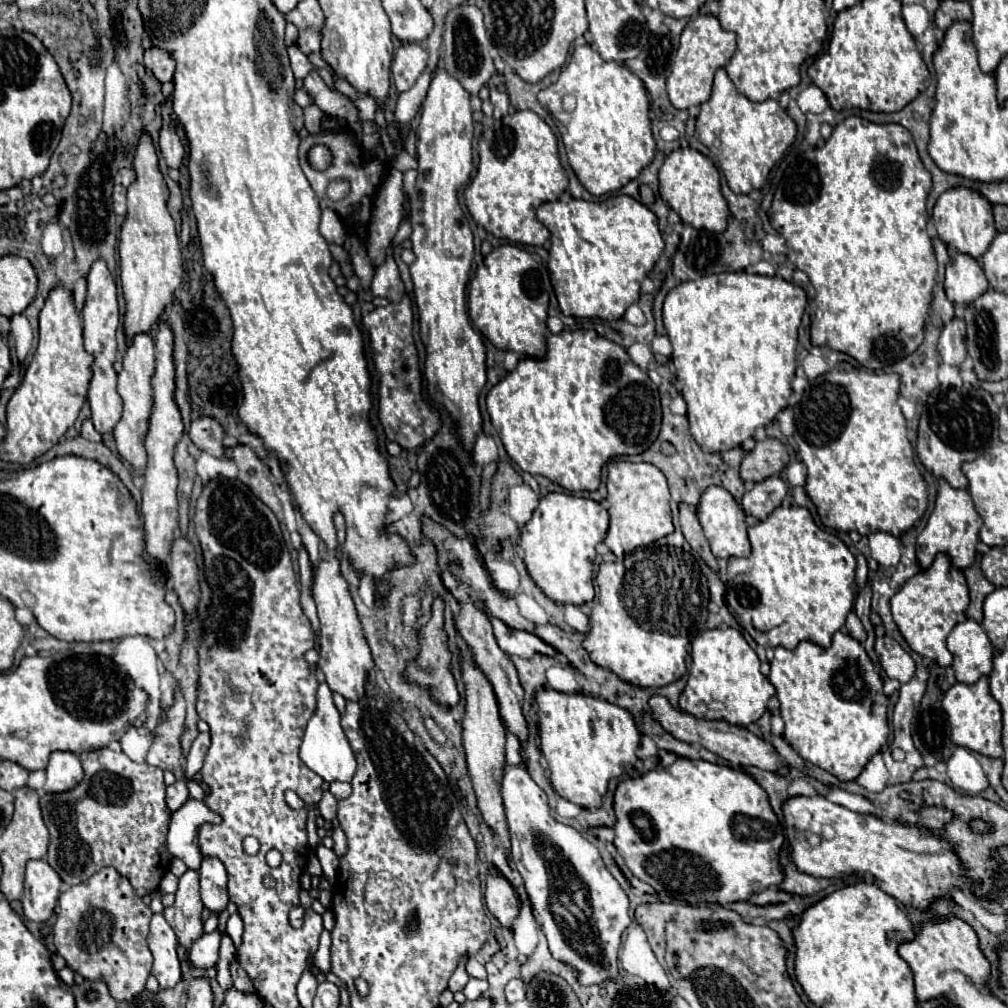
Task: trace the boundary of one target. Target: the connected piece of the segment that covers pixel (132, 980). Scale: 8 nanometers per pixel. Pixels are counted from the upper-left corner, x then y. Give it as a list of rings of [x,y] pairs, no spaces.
[[[106,867],[92,875],[88,881],[70,887],[58,899],[58,921],[54,925],[54,945],[56,953],[66,959],[66,965],[80,973],[84,979],[104,979],[110,987],[110,993],[118,1001],[130,1001],[138,995],[144,985],[146,977],[152,969],[152,955],[146,945],[148,937],[148,923],[152,911],[144,901],[134,893],[130,881],[118,875],[112,867]]]

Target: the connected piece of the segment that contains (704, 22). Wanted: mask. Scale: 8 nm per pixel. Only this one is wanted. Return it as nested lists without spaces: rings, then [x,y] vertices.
[[[698,15],[688,21],[680,37],[680,47],[676,59],[672,61],[672,73],[666,81],[670,103],[676,109],[688,109],[692,105],[702,105],[710,99],[712,79],[718,67],[724,67],[736,53],[736,35],[724,31],[714,15]]]

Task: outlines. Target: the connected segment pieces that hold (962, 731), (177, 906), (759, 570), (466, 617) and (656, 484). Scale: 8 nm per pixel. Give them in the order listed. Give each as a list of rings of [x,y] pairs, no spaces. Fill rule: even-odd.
[[[980,677],[976,683],[956,683],[952,685],[942,699],[942,709],[948,715],[950,721],[950,739],[958,747],[966,747],[970,751],[976,751],[986,757],[1002,757],[1002,711],[998,701],[990,695],[988,689],[988,677]]]
[[[188,869],[180,877],[174,905],[164,909],[164,917],[174,929],[178,943],[186,949],[188,957],[192,943],[204,935],[204,921],[202,921],[204,905],[200,897],[199,881],[198,871]]]
[[[796,505],[778,507],[766,521],[750,527],[748,537],[752,541],[750,557],[730,557],[726,571],[726,601],[738,623],[762,647],[794,649],[802,639],[828,647],[854,605],[856,559],[850,549],[836,535],[820,529],[806,507]]]
[[[462,603],[460,605],[460,613],[456,617],[456,627],[462,635],[462,639],[466,641],[466,645],[470,647],[472,651],[472,657],[476,661],[476,665],[482,669],[484,677],[488,679],[488,683],[492,685],[494,689],[494,695],[498,699],[498,705],[500,705],[500,717],[506,725],[506,729],[518,737],[520,743],[526,743],[528,741],[528,723],[522,715],[522,703],[524,703],[524,689],[518,681],[518,671],[514,669],[514,663],[510,661],[510,657],[498,647],[496,639],[494,639],[494,633],[492,633],[492,625],[490,625],[490,619],[484,611],[476,609],[472,603]]]
[[[612,461],[608,463],[608,503],[610,503],[610,529],[604,539],[606,547],[620,559],[638,548],[666,537],[674,531],[672,511],[670,511],[670,491],[664,473],[650,463],[628,463]]]

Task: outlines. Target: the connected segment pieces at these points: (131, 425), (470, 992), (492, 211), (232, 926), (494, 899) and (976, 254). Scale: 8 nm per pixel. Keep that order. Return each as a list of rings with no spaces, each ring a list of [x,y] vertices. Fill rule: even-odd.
[[[136,335],[134,341],[128,345],[124,361],[122,361],[122,371],[118,373],[118,395],[124,401],[124,413],[120,423],[114,427],[114,441],[120,457],[130,463],[132,471],[144,471],[146,469],[146,449],[144,449],[144,439],[146,439],[146,429],[150,421],[150,405],[154,405],[152,399],[152,389],[150,381],[154,375],[154,341],[150,335]]]
[[[470,979],[466,989],[464,989],[464,995],[466,995],[466,999],[480,999],[486,989],[488,989],[488,981],[484,981],[484,979],[482,981]]]
[[[516,111],[514,115],[502,117],[502,121],[494,125],[494,133],[480,139],[478,153],[478,173],[464,191],[464,203],[474,221],[498,239],[508,239],[522,245],[544,245],[550,237],[550,231],[536,219],[536,209],[542,203],[556,201],[568,187],[568,179],[558,159],[558,145],[552,129],[534,111]]]
[[[238,913],[232,914],[226,924],[226,932],[232,939],[236,948],[240,947],[242,942],[242,935],[244,924]]]
[[[490,871],[488,875],[488,883],[486,883],[486,905],[490,909],[490,913],[500,921],[502,927],[512,929],[518,911],[520,911],[520,903],[518,897],[512,889],[512,885],[498,873],[498,871]]]
[[[956,187],[956,189],[942,193],[934,205],[932,217],[934,217],[934,227],[938,231],[938,237],[946,245],[950,245],[956,251],[966,253],[974,259],[980,259],[982,253],[986,253],[986,249],[990,247],[990,241],[996,237],[992,205],[982,195],[978,195],[976,191],[966,189],[966,187]]]

